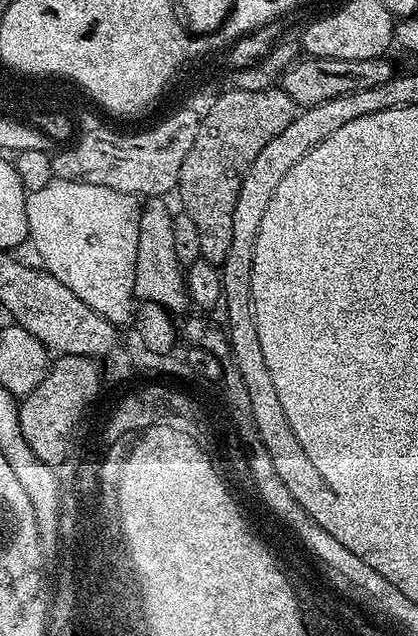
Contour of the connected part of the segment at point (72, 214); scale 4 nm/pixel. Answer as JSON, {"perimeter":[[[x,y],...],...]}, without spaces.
{"perimeter":[[[50,180],[43,189],[26,196],[26,219],[30,245],[36,248],[43,268],[58,279],[86,307],[100,310],[106,320],[124,320],[134,306],[134,267],[138,263],[138,223],[141,202],[134,193],[114,191],[105,185],[81,181]]]}

